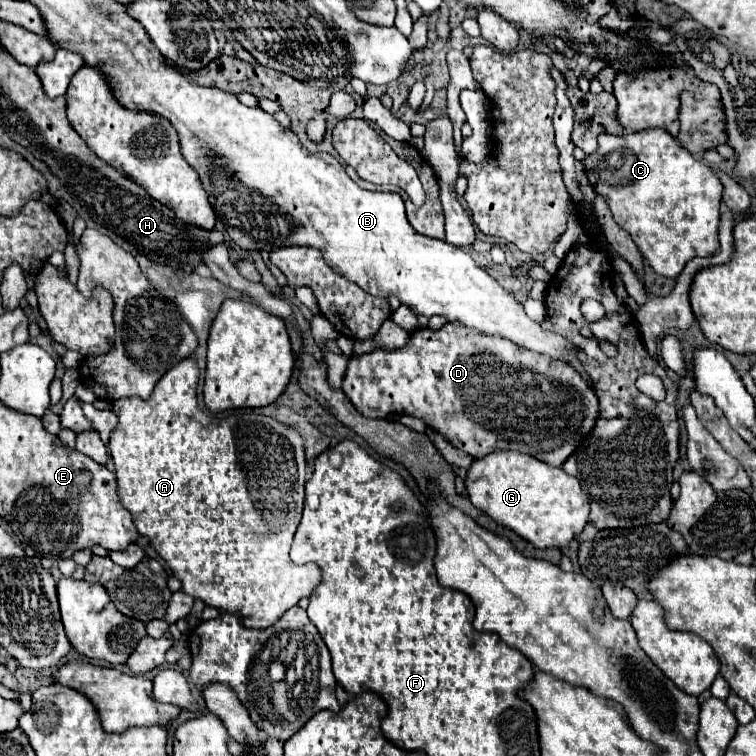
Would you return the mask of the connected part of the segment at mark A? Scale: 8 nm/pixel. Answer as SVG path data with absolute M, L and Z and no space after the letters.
M184 359L178 365L174 365L170 369L170 373L166 373L158 385L154 387L150 399L140 399L140 397L122 397L118 401L114 401L112 411L118 415L118 425L114 427L112 435L110 435L110 453L114 459L114 467L116 467L116 479L118 479L118 499L124 505L124 509L130 511L134 525L138 529L140 535L148 537L150 545L156 549L156 553L168 563L172 575L176 579L180 579L182 583L182 591L194 599L204 601L210 607L216 607L218 611L226 611L232 615L242 617L242 625L248 629L266 629L270 625L274 625L284 613L286 609L294 607L300 599L310 597L310 593L320 585L322 579L322 571L318 569L318 565L308 563L308 565L292 565L288 559L288 551L290 551L290 543L292 537L300 525L300 517L302 517L302 505L304 505L304 483L306 483L306 457L304 457L304 445L302 445L302 437L298 435L296 429L286 427L278 421L274 421L272 417L266 415L258 415L252 411L242 411L242 415L230 415L228 417L228 429L220 427L214 423L214 417L206 415L200 407L198 407L198 399L196 399L196 387L198 387L198 365L194 359Z

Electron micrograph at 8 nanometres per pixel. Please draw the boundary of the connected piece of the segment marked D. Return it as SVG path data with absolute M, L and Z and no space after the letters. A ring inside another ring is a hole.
M446 323L442 329L432 331L428 327L418 327L416 331L410 333L408 343L400 349L388 351L388 349L374 349L362 357L350 357L348 369L346 369L346 377L344 377L344 385L342 385L346 397L354 403L354 407L364 415L364 417L376 417L376 419L384 419L388 415L412 415L412 417L420 417L426 421L428 427L432 427L434 431L442 433L454 447L458 447L460 451L472 455L474 459L484 457L488 453L494 451L522 451L526 455L532 455L548 465L554 467L562 467L562 463L572 455L572 451L580 445L580 441L592 431L594 421L598 417L598 399L594 397L594 391L590 389L590 385L580 377L580 373L570 367L568 363L562 363L558 359L550 359L550 357L540 357L540 353L528 351L528 349L518 349L518 345L506 341L506 337L486 337L480 333L472 333L472 329L462 329L462 325L456 323Z

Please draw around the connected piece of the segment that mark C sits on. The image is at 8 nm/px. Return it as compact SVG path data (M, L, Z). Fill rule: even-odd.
M644 129L624 135L598 137L598 149L586 155L584 171L598 195L602 195L612 211L614 221L630 233L632 241L646 257L650 267L662 277L678 277L684 265L694 257L712 257L720 251L718 221L722 183L714 171L696 161L666 129Z

